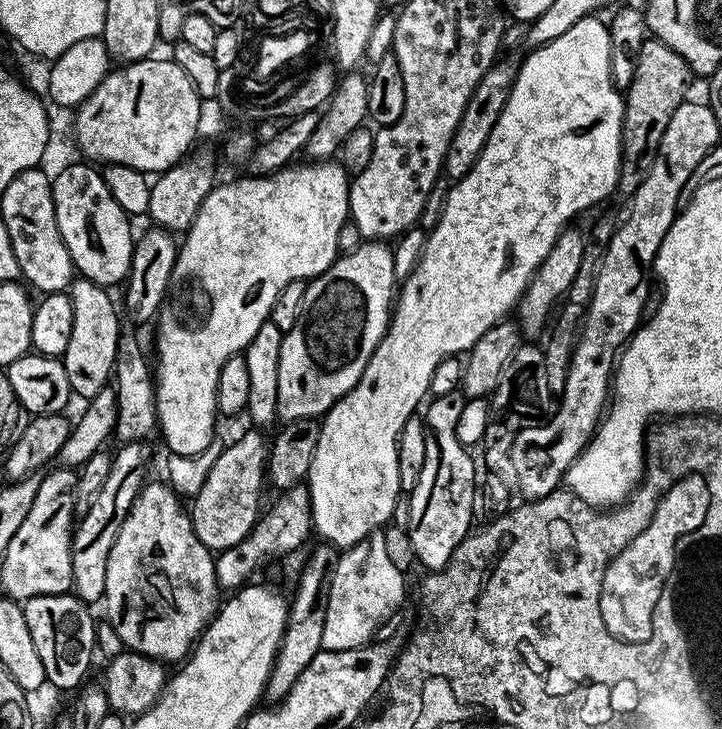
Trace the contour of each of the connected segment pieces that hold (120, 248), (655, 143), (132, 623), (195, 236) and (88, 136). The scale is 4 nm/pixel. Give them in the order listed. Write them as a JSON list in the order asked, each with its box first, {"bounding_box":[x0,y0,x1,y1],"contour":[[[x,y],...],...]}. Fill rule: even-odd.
[{"bounding_box":[52,162,134,286],"contour":[[[80,162],[84,164],[68,164],[64,169],[61,170],[57,176],[54,176],[52,180],[52,197],[54,198],[54,210],[56,211],[56,217],[58,218],[58,230],[62,234],[62,238],[66,242],[68,247],[68,253],[72,259],[73,269],[83,279],[92,280],[94,283],[101,286],[109,286],[108,284],[117,284],[117,286],[123,285],[128,279],[128,272],[132,269],[132,250],[134,247],[134,235],[132,236],[132,228],[130,223],[130,217],[127,212],[122,210],[122,206],[118,206],[118,202],[114,202],[114,198],[110,194],[110,190],[106,186],[103,175],[99,171],[95,172],[93,165],[88,162]]]},{"bounding_box":[615,38,694,197],"contour":[[[655,38],[645,40],[642,54],[638,54],[634,82],[630,82],[630,86],[623,93],[624,121],[620,169],[615,191],[617,197],[632,197],[638,186],[642,186],[646,174],[650,174],[650,166],[654,166],[654,158],[662,142],[662,134],[666,134],[666,126],[670,126],[670,118],[674,118],[674,110],[678,110],[678,106],[684,103],[689,95],[688,83],[691,80],[694,80],[694,73],[682,58],[682,54],[670,50],[670,46],[666,46],[666,42],[661,40]]]},{"bounding_box":[102,483,222,662],"contour":[[[147,483],[122,522],[118,538],[114,538],[110,558],[106,558],[106,586],[102,604],[108,607],[107,623],[118,630],[118,638],[122,638],[125,649],[161,662],[180,662],[191,653],[205,628],[212,623],[222,600],[222,589],[216,582],[214,553],[203,544],[198,534],[194,534],[189,509],[180,504],[183,504],[181,497],[167,483]]]},{"bounding_box":[154,162,350,456],"contour":[[[312,162],[309,168],[296,168],[289,166],[266,176],[249,175],[248,180],[232,180],[229,184],[217,183],[211,194],[202,202],[194,222],[190,225],[182,243],[179,245],[172,281],[168,283],[168,295],[164,297],[160,305],[158,315],[155,317],[156,324],[156,362],[154,358],[154,385],[156,387],[156,422],[159,435],[164,435],[168,443],[168,452],[177,456],[197,456],[206,446],[214,443],[212,431],[216,428],[218,413],[216,411],[216,391],[218,390],[218,374],[222,374],[222,366],[232,356],[239,356],[248,343],[258,334],[258,330],[264,324],[269,323],[272,307],[282,294],[286,286],[295,280],[305,282],[313,276],[321,276],[328,267],[338,258],[338,230],[349,219],[348,215],[348,189],[350,187],[350,173],[343,163],[340,162]]]},{"bounding_box":[74,59,202,174],"contour":[[[156,59],[113,67],[78,105],[74,115],[81,157],[101,160],[104,166],[121,164],[145,174],[159,174],[189,155],[188,147],[201,131],[202,101],[175,59]]]}]

